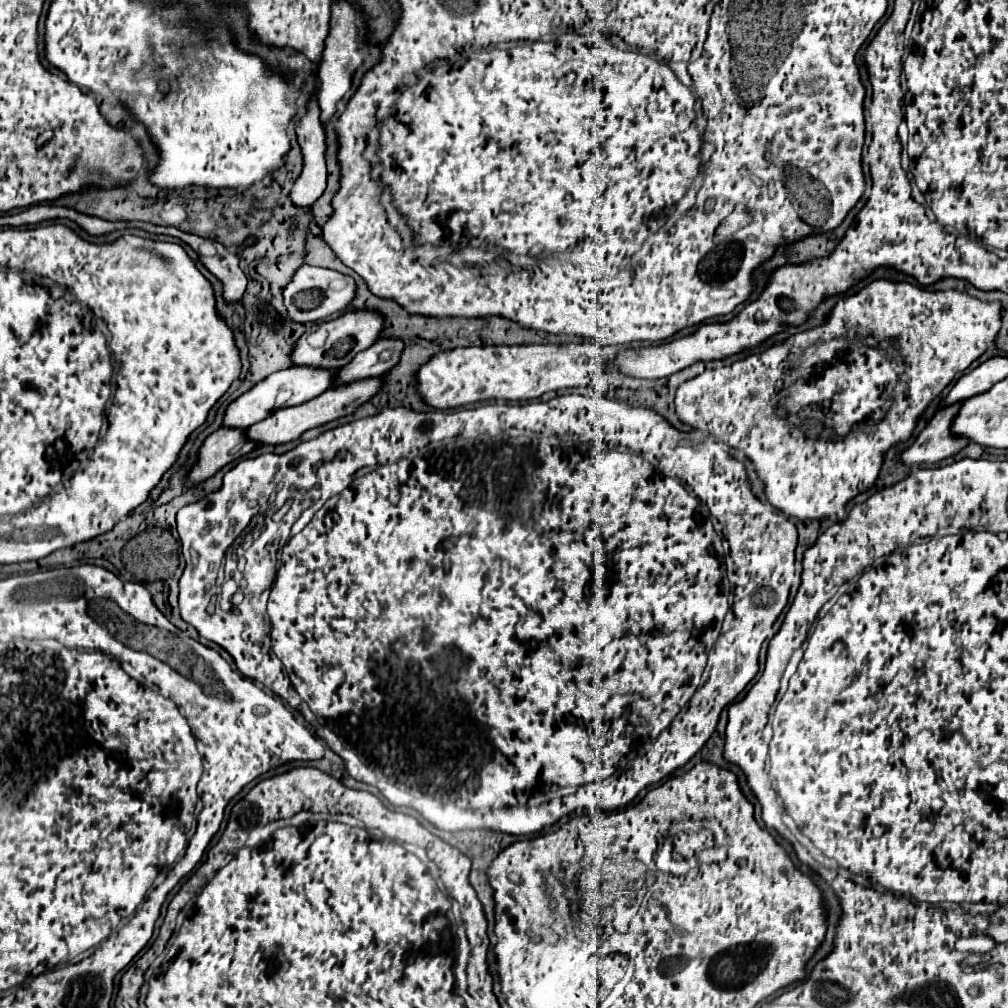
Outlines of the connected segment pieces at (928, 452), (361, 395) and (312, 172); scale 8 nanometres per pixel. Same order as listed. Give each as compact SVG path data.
M952 405L946 409L940 409L928 425L920 431L916 441L902 449L898 455L898 461L906 467L916 467L922 463L940 463L946 457L952 457L960 449L968 445L966 439L958 439L950 433L950 423L956 417L960 405Z
M362 379L362 381L354 381L350 385L342 385L342 387L334 387L302 405L294 405L294 407L286 407L286 409L278 409L276 413L272 413L270 417L266 417L264 421L252 425L250 429L246 429L246 437L250 441L254 441L258 447L262 445L282 445L282 443L290 443L296 441L304 431L312 429L312 427L320 427L324 423L330 423L334 419L340 419L344 415L350 415L358 405L362 405L364 401L368 401L370 397L374 397L378 393L380 381L376 379Z
M314 93L306 115L296 125L296 139L302 151L304 167L300 177L295 181L290 191L290 201L294 207L308 207L326 189L326 163L324 163L324 129L320 123L318 95Z

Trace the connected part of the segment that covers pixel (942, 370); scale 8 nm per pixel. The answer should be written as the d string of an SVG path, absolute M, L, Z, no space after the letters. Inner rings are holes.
M878 279L878 281L872 281L870 285L866 285L854 297L840 299L826 325L812 329L808 333L798 333L798 335L790 337L784 345L774 345L768 351L748 355L746 359L734 361L732 367L706 371L702 375L706 395L700 397L700 417L694 415L694 379L682 383L682 387L676 391L676 415L680 417L682 423L694 427L692 430L702 431L708 437L716 439L720 445L728 445L729 449L740 451L746 457L747 464L756 467L758 475L762 477L762 481L766 485L765 498L768 497L768 500L766 498L766 501L762 502L772 503L774 508L778 507L776 509L784 511L784 515L792 515L798 519L836 517L840 521L846 517L846 503L850 499L854 499L858 493L874 487L874 481L876 481L880 467L882 467L882 453L888 447L910 439L910 433L916 427L918 417L930 405L930 401L934 397L938 397L938 393L946 385L950 385L950 381L954 377L962 375L988 347L992 347L998 331L1000 331L1000 305L998 303L984 303L984 301L978 301L978 299L966 295L966 293L958 293L954 289L950 289L950 291L926 291L926 289L910 285L910 283L892 283L892 281Z

